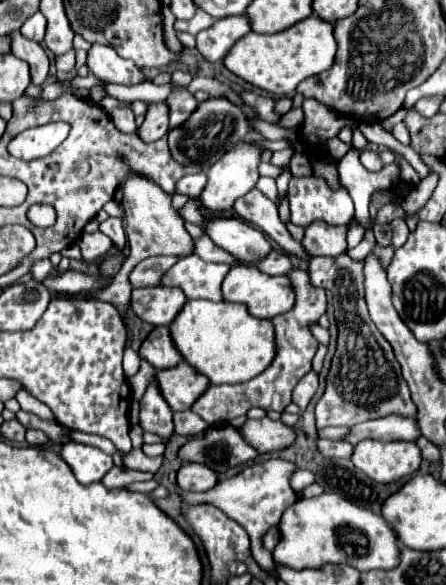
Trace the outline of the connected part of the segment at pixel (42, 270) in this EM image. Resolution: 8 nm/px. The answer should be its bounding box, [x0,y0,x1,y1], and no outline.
[30,258,52,280]

